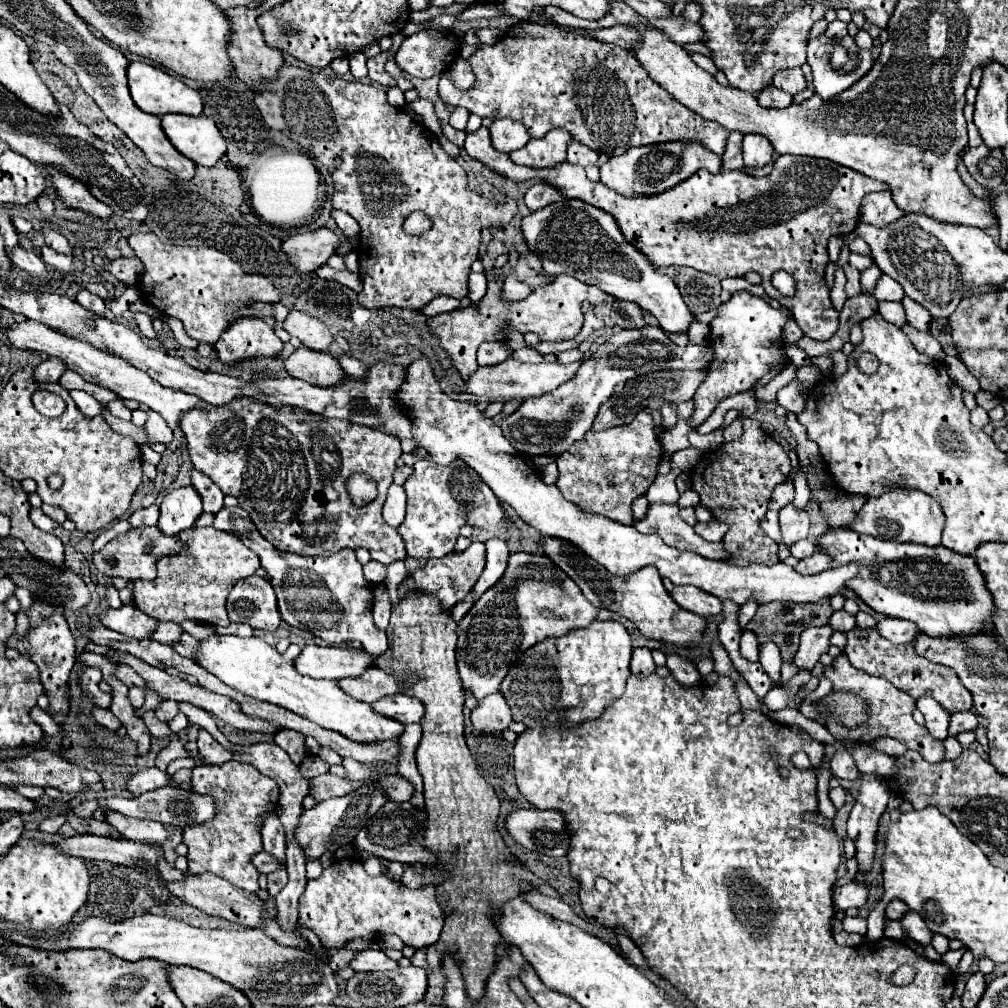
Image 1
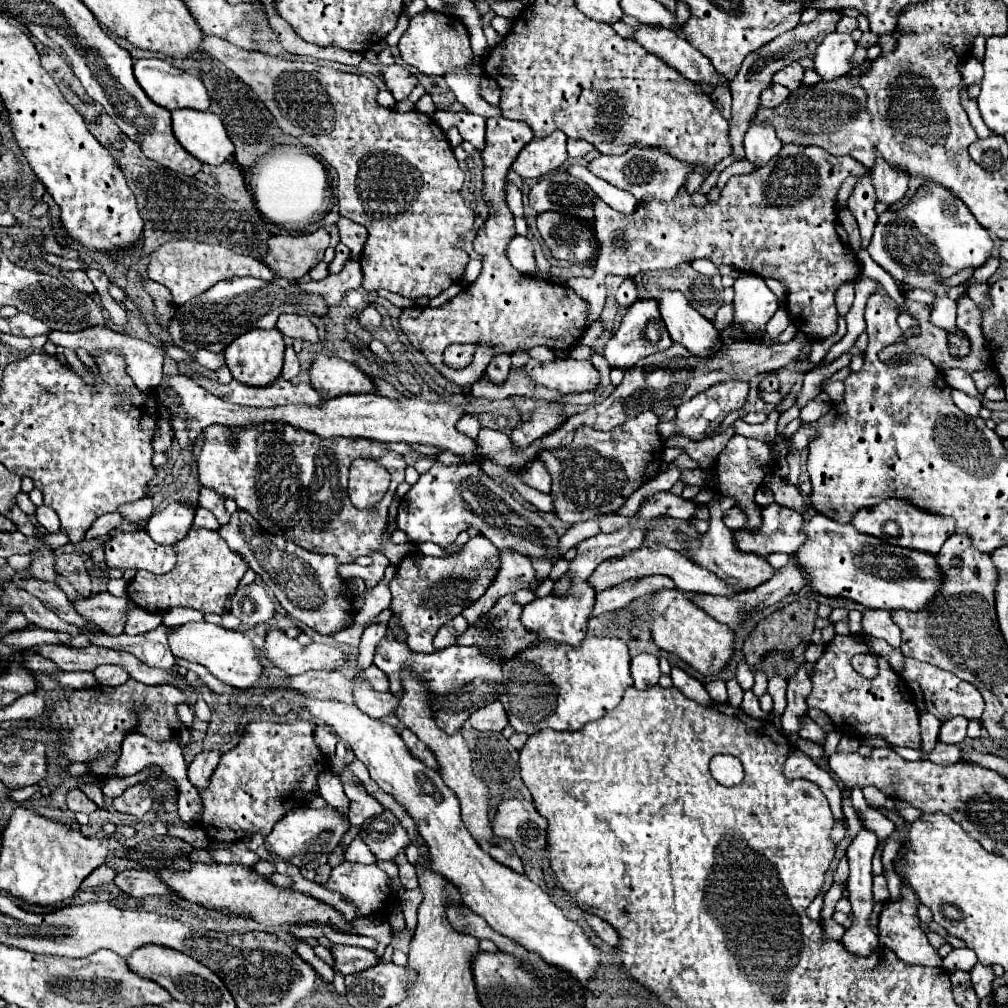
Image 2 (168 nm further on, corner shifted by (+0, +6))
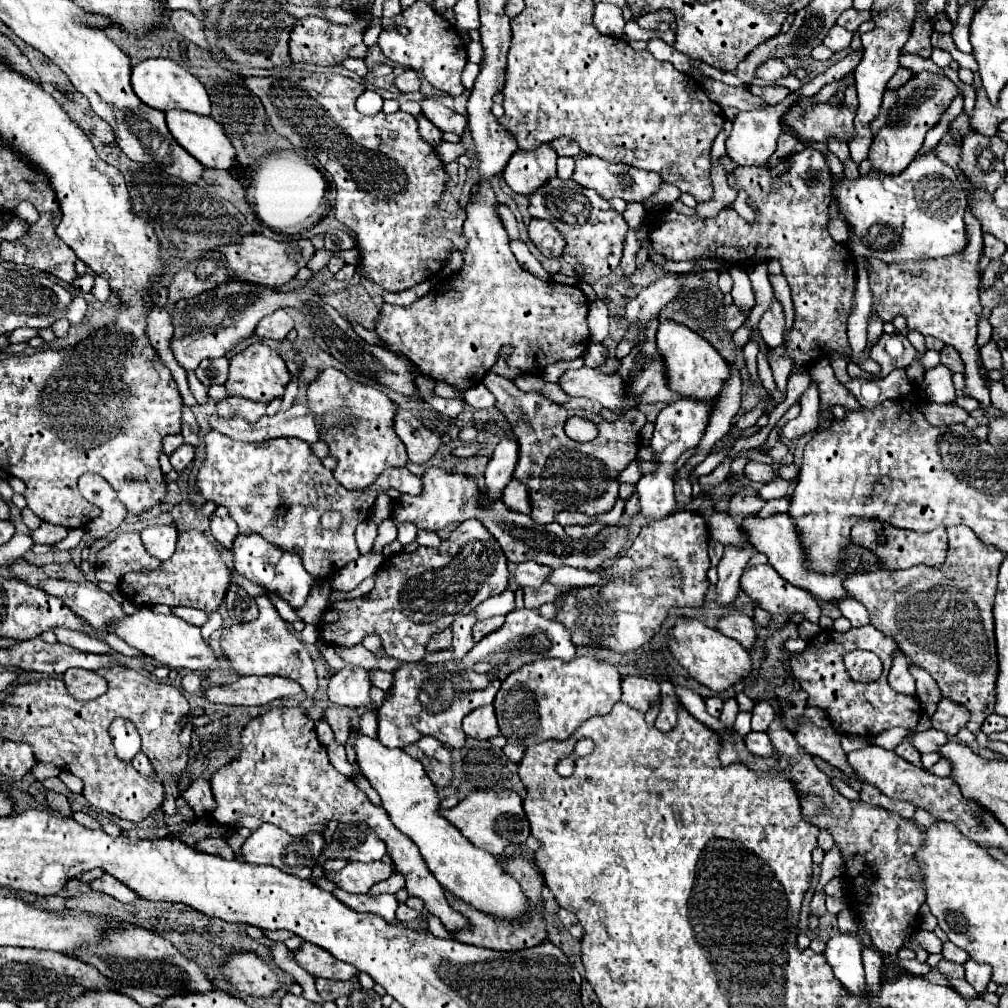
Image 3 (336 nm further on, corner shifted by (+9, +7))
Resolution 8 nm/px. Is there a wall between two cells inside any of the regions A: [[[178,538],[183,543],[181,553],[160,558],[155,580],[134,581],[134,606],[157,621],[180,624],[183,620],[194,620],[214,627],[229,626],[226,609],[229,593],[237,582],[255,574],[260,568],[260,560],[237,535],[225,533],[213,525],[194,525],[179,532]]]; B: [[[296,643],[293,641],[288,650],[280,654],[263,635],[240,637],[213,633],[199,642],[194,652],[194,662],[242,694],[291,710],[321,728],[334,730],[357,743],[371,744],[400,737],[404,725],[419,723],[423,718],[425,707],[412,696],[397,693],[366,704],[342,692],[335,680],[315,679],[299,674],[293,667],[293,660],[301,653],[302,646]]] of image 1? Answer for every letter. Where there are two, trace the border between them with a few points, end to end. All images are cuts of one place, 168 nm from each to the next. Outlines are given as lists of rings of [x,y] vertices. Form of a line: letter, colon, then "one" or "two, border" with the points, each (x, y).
A: one
B: two, border (370, 704), (370, 707), (377, 714), (395, 719), (403, 725)

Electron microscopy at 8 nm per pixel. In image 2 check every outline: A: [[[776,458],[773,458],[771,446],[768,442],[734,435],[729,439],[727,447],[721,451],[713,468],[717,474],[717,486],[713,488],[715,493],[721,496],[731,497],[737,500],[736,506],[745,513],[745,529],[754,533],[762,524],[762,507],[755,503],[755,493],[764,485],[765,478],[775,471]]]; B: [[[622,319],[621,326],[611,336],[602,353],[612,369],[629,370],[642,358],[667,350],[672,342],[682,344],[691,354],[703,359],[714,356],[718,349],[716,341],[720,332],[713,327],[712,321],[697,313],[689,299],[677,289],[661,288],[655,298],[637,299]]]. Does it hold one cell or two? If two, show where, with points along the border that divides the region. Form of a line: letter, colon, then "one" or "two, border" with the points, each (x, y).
A: one
B: two, border (655, 298), (660, 317), (672, 341)

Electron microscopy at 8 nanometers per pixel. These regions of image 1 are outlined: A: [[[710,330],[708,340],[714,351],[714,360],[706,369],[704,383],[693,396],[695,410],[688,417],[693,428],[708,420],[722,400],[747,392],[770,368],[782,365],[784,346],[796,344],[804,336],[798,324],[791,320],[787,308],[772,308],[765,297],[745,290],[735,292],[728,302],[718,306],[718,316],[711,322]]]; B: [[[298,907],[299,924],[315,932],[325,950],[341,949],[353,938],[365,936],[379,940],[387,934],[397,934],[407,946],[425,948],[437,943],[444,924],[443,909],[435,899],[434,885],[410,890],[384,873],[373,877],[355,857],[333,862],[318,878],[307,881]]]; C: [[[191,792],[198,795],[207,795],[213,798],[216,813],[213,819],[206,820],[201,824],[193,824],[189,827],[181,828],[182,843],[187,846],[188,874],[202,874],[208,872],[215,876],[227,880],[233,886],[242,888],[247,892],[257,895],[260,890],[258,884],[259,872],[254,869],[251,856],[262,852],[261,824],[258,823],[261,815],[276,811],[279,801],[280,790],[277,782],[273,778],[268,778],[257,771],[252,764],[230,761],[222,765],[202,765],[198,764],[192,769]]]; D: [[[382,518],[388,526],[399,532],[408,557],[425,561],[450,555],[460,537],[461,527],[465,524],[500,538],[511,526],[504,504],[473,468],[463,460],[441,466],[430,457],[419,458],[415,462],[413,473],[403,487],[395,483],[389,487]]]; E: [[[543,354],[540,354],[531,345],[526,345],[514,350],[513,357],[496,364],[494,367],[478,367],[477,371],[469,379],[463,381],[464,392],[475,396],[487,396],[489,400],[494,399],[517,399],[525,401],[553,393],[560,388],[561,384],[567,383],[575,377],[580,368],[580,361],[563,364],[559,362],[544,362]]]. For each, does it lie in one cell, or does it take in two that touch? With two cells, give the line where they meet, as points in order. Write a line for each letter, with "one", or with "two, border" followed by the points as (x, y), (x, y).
A: two, border (790, 320), (782, 327), (781, 337), (784, 345)
B: one
C: one
D: two, border (402, 487), (405, 492), (405, 514), (396, 528)
E: two, border (512, 357), (525, 362), (543, 362)

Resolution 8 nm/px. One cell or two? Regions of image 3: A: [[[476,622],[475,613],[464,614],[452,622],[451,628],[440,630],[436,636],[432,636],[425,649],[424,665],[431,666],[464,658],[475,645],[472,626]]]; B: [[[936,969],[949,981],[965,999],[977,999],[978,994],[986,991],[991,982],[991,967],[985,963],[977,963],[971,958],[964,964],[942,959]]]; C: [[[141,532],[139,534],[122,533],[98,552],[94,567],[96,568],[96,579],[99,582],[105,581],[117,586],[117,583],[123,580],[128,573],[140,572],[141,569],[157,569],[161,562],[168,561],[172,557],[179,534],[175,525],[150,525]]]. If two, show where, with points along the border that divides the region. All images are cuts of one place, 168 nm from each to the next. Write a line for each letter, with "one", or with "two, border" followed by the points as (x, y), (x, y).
A: two, border (451, 628), (451, 644), (453, 659)
B: two, border (963, 964), (965, 980), (978, 993)
C: two, border (139, 533), (143, 548), (151, 556), (161, 561)

